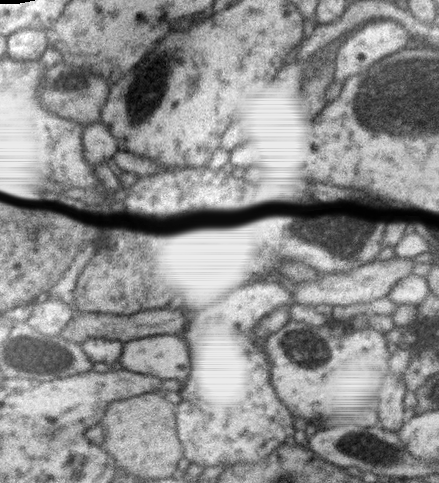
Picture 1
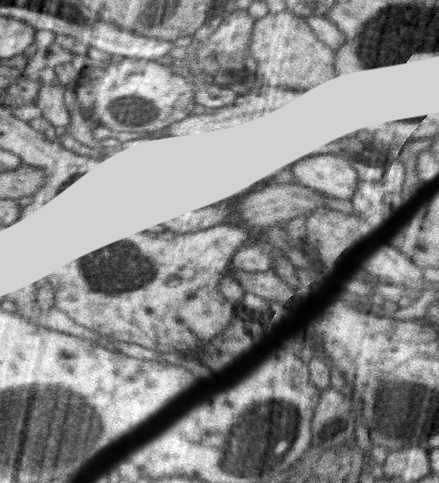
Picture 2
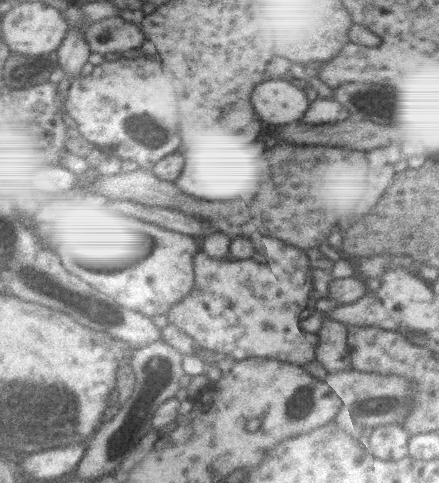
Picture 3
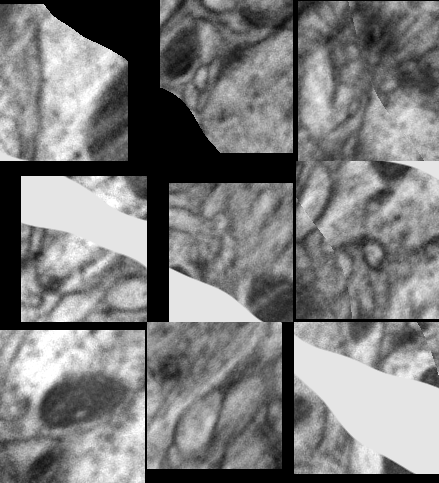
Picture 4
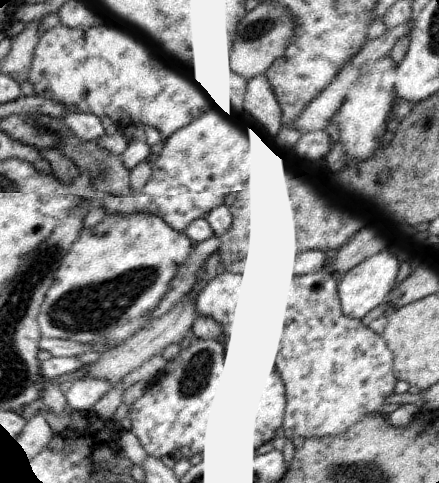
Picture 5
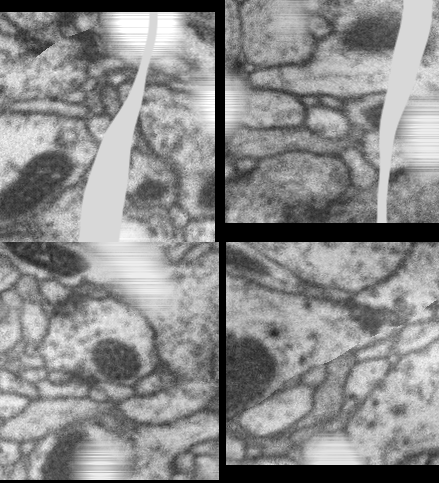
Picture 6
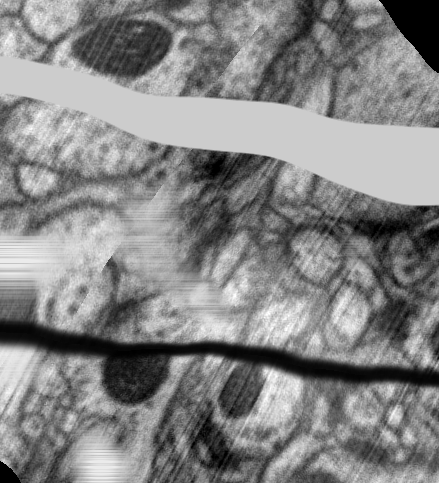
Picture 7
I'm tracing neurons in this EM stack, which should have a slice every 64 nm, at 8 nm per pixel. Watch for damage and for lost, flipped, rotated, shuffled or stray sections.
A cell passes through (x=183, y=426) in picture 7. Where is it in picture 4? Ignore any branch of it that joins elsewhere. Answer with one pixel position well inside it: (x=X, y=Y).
(x=180, y=219)

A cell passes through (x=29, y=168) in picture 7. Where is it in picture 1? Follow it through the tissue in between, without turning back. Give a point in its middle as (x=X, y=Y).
(x=288, y=82)

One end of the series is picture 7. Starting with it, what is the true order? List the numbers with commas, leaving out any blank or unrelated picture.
7, 2, 4, 6, 1, 5, 3

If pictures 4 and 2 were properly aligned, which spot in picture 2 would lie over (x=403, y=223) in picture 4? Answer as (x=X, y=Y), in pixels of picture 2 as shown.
(x=193, y=306)

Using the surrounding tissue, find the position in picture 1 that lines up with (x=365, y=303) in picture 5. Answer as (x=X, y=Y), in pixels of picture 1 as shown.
(x=168, y=370)

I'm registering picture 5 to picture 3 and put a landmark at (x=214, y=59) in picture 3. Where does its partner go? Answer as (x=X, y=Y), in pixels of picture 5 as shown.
(x=330, y=364)

